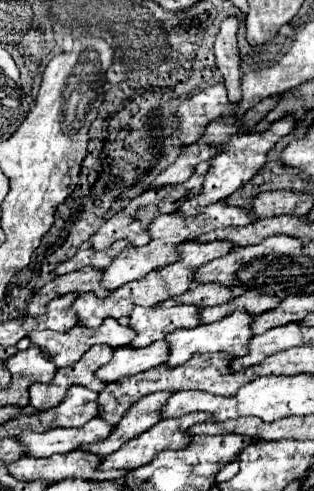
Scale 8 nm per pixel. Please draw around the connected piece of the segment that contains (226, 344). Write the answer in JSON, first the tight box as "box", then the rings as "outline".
{"box":[166,310,254,368],"outline":[[[234,310],[230,316],[224,316],[218,322],[210,322],[210,324],[200,324],[196,328],[190,330],[176,330],[170,336],[166,336],[168,342],[168,360],[166,366],[174,368],[178,364],[188,362],[192,356],[196,354],[208,354],[208,352],[226,352],[230,356],[244,356],[246,354],[246,344],[252,338],[250,332],[250,322],[254,318],[244,310]]]}

